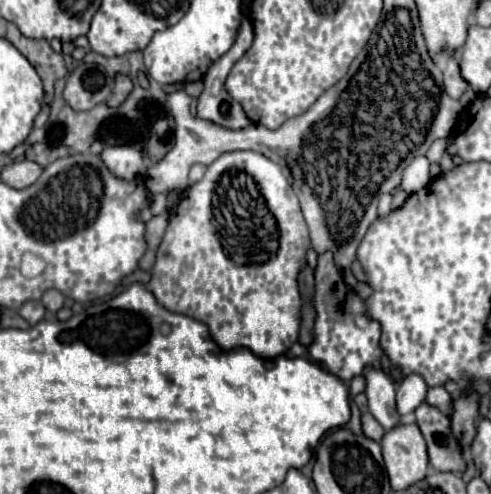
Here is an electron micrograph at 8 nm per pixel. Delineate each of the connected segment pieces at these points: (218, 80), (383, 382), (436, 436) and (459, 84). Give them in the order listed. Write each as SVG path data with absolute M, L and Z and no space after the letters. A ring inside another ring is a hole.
M248 19L242 21L240 25L240 31L238 31L238 37L236 37L236 43L230 47L230 51L226 55L222 55L222 59L214 61L210 71L204 75L204 91L200 93L198 97L198 117L200 119L206 119L206 121L212 121L214 125L220 125L220 127L226 127L226 129L244 129L244 127L250 127L252 121L246 117L246 113L242 111L240 103L230 99L230 95L226 95L226 89L224 89L224 81L226 81L226 75L230 73L230 67L250 49L250 43L252 43L252 23Z
M366 369L366 397L370 413L388 431L400 425L400 415L396 409L396 387L382 369Z
M422 403L414 411L414 417L426 439L430 463L438 471L466 469L462 449L458 447L458 453L454 453L454 445L450 443L450 419L438 407L432 407L428 403Z
M452 57L446 61L446 67L444 67L444 87L452 99L460 99L464 95L464 91L468 89L468 83L460 77L458 63Z

